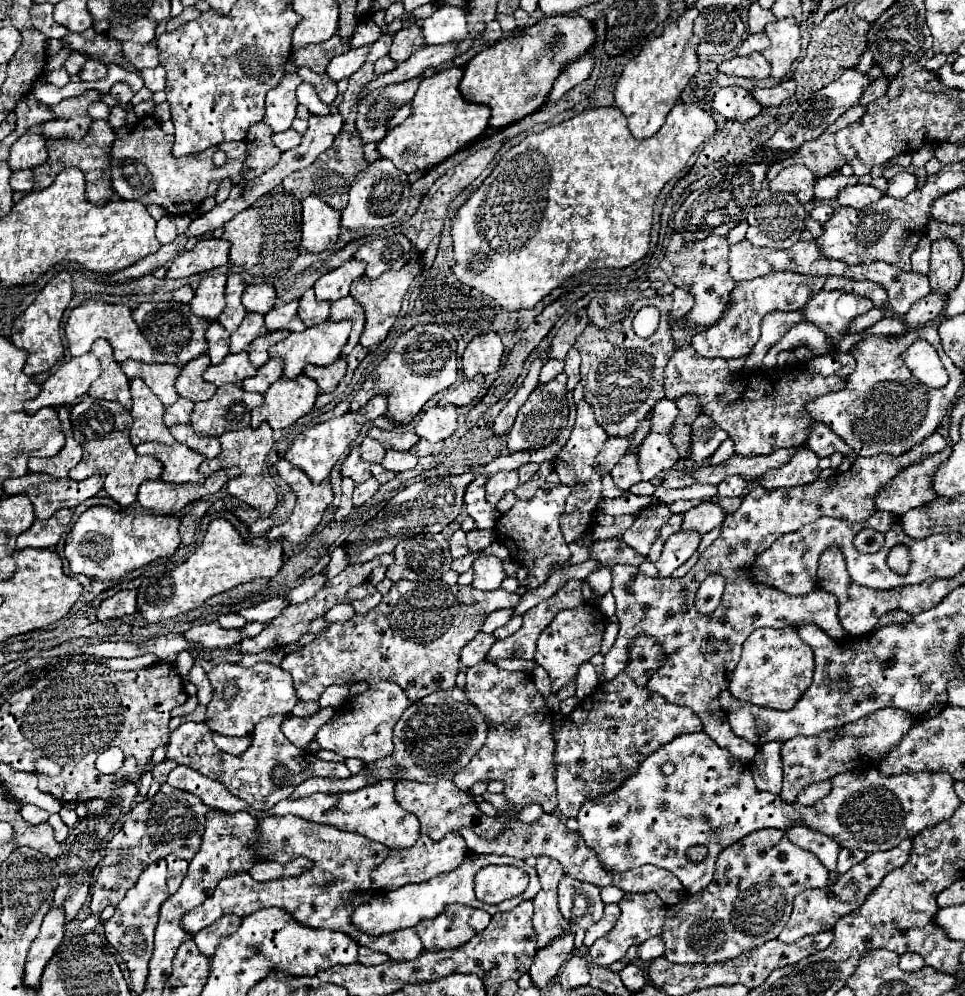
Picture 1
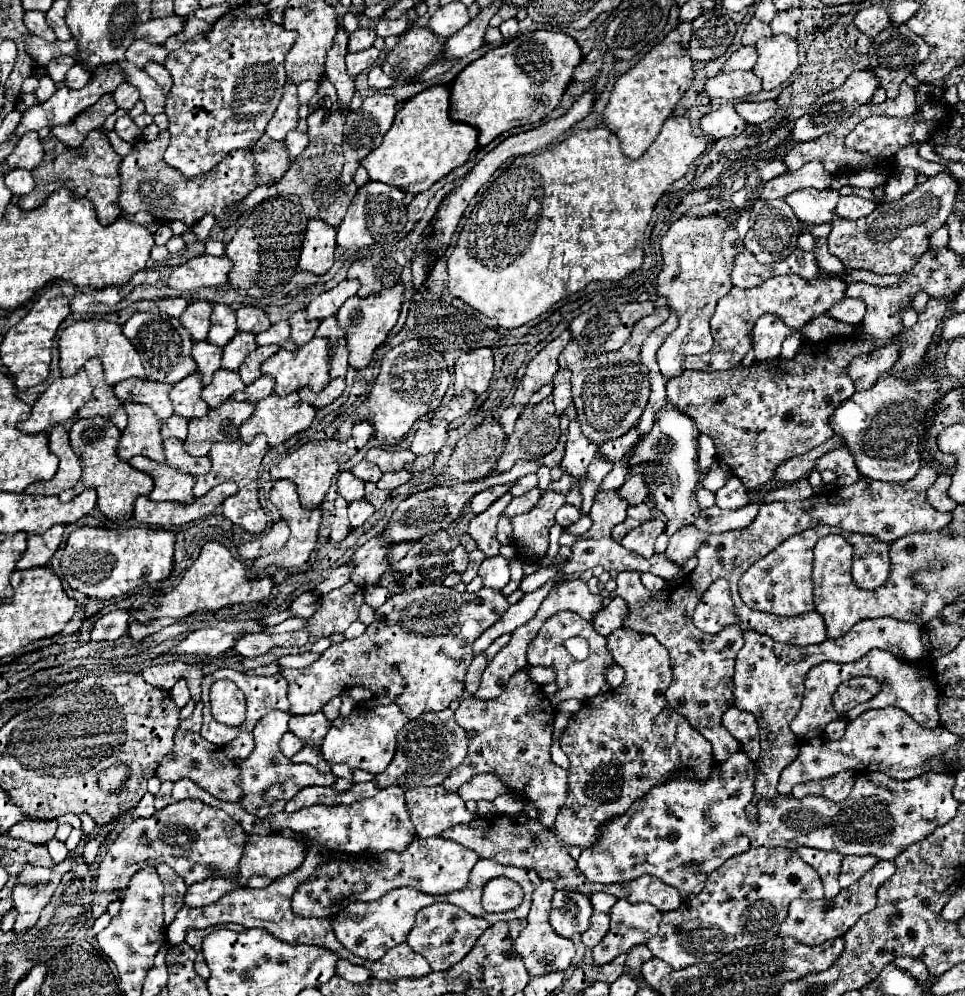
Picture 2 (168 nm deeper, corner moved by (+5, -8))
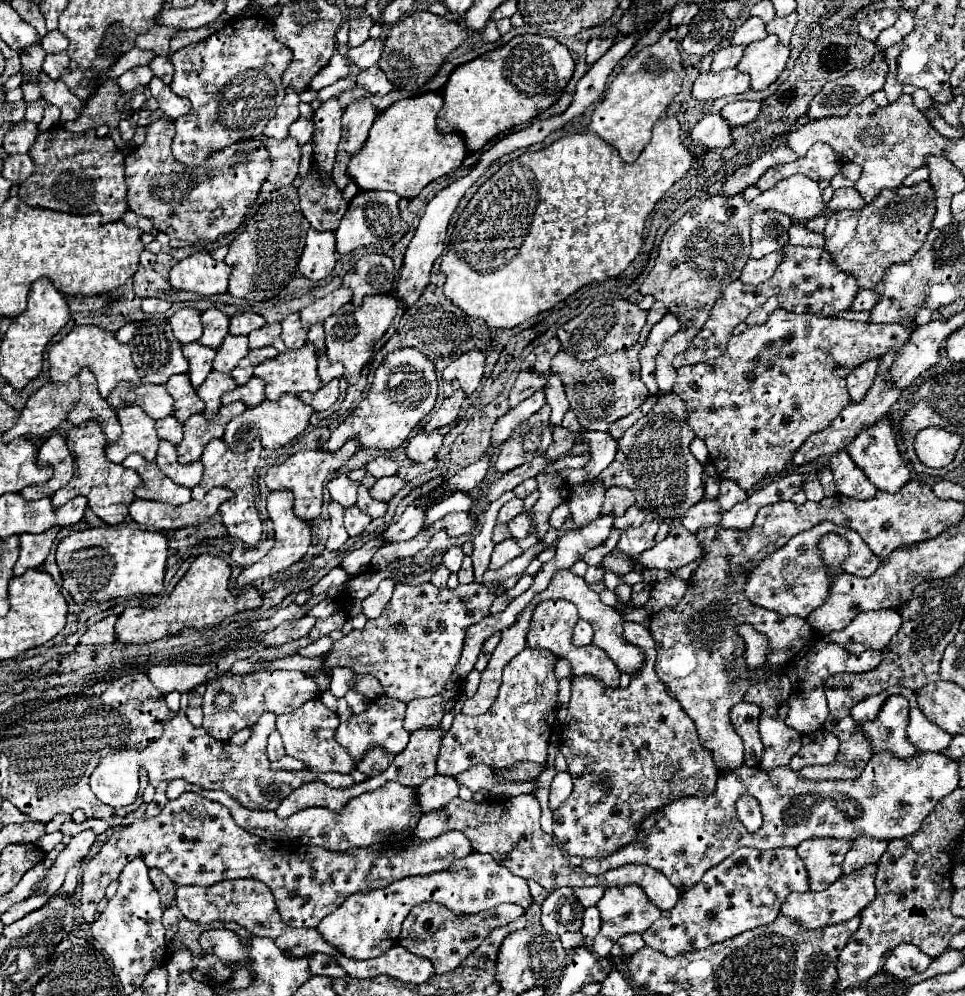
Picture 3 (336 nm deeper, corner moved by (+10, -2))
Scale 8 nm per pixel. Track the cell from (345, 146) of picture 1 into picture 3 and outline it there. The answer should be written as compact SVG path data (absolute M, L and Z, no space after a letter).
M312 159L306 177L296 175L296 181L292 185L298 189L302 213L308 217L310 225L316 231L336 231L342 215L348 209L348 203L332 181L330 173L316 169L316 163Z

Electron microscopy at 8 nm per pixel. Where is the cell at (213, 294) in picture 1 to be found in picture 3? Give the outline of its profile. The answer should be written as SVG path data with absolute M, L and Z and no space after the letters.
M184 307L178 309L172 317L170 317L170 325L172 331L176 335L176 339L186 345L186 343L194 343L202 337L202 321L200 321L200 311L192 309L192 307Z

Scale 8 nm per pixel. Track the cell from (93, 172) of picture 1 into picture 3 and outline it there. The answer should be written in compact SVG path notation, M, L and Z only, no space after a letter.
M52 127L38 135L30 157L36 165L36 173L18 189L18 197L24 203L74 215L98 211L104 223L122 219L122 213L128 209L124 155L110 137L98 137L92 129L86 133L66 133L62 127Z

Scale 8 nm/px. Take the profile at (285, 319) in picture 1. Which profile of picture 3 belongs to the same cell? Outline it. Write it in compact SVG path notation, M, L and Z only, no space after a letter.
M276 323L276 325L264 325L264 327L256 329L256 331L252 331L252 333L248 335L248 339L250 339L250 349L258 349L258 347L272 345L272 347L276 347L280 353L286 351L286 345L282 343L282 337L280 337L280 329L282 329L280 323Z

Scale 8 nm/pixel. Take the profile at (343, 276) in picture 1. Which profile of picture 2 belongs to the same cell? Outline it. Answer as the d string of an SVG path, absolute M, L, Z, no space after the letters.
M351 279L341 281L337 287L333 287L331 291L315 297L315 299L309 303L309 307L307 307L307 319L311 319L311 321L317 319L317 321L321 321L321 319L325 319L325 317L335 315L349 297L355 297L355 295L357 295L357 289L359 289L357 279L353 279L353 281L351 281Z

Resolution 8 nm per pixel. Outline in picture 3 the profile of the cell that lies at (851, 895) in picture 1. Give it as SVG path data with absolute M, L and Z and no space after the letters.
M866 865L858 869L856 873L842 875L834 885L830 885L826 891L806 891L806 893L790 893L782 905L782 915L794 919L806 929L822 929L828 925L838 925L844 921L850 921L856 917L868 903L874 901L876 889L874 889L874 877L876 877L876 865Z

